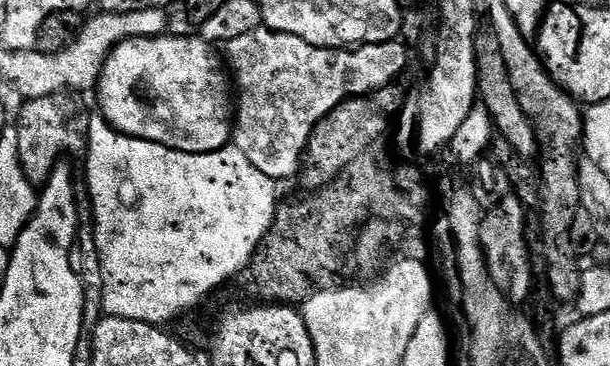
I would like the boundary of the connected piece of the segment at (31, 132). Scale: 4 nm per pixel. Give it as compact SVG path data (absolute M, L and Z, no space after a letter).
M70 93L50 94L44 98L33 98L22 103L19 110L19 154L17 153L18 165L23 168L23 175L32 184L46 183L51 177L51 171L56 169L58 160L62 154L75 154L87 150L87 129L91 123L89 114L83 111L83 106L78 102L78 97Z

